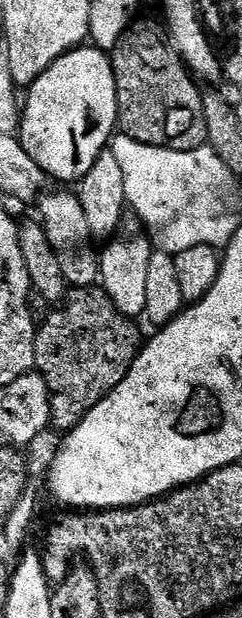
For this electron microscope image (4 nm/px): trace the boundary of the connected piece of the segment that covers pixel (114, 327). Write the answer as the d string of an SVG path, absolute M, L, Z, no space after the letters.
M98 284L71 289L61 305L51 310L54 311L37 327L35 367L50 393L50 426L69 432L89 410L104 400L104 396L118 387L124 376L128 376L130 370L126 364L102 364L98 358L106 352L102 346L104 336L118 336L120 344L114 344L116 350L112 352L124 352L122 338L135 323L113 306Z

